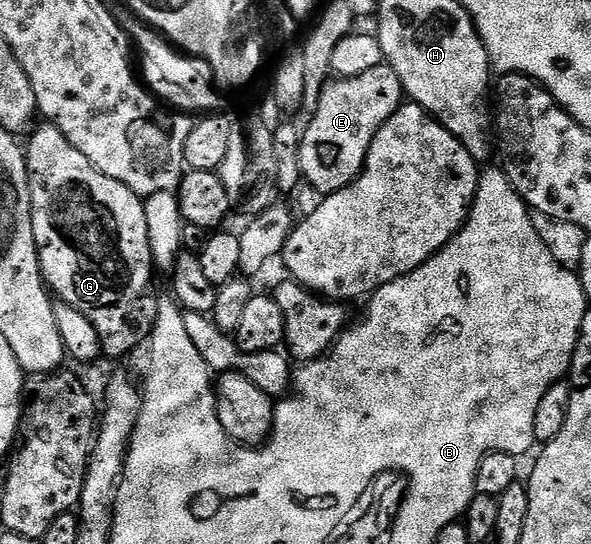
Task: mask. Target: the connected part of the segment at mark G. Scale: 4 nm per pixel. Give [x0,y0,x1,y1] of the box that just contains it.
[26,122,158,357]

